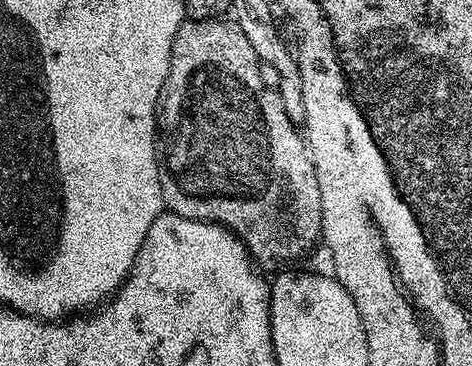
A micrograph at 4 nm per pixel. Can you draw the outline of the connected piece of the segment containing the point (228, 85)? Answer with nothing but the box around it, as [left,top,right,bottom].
[156,16,322,271]

